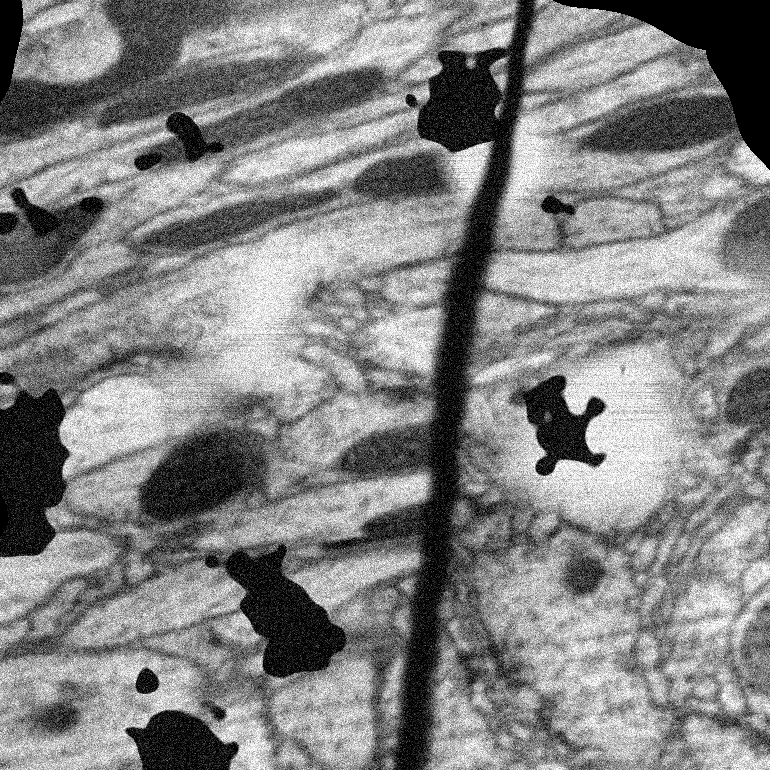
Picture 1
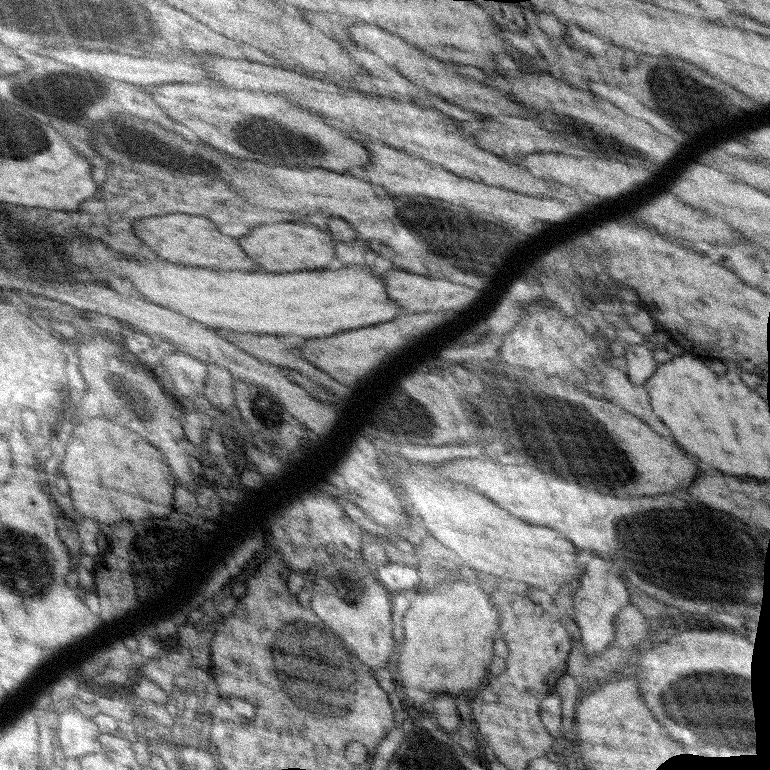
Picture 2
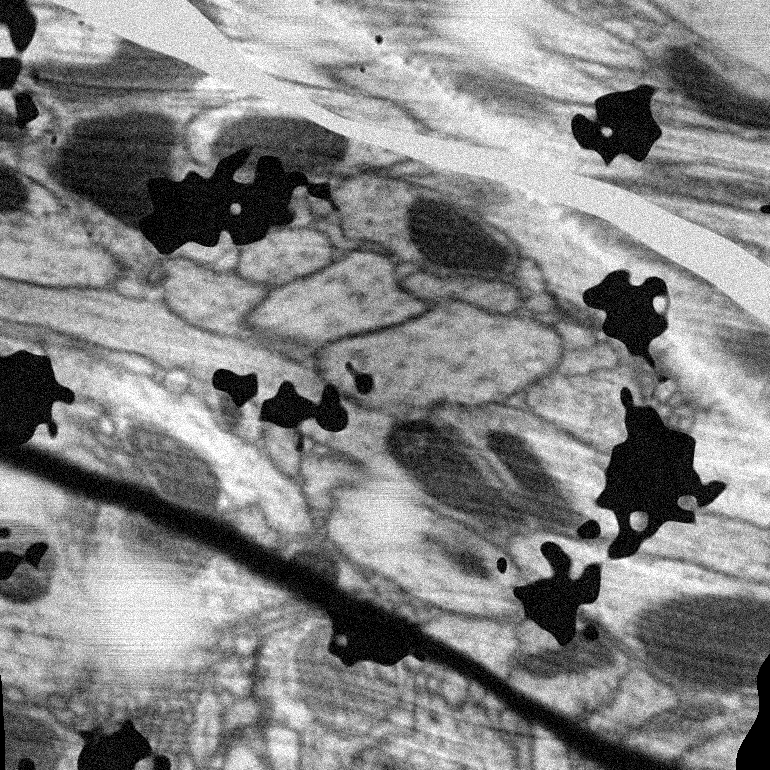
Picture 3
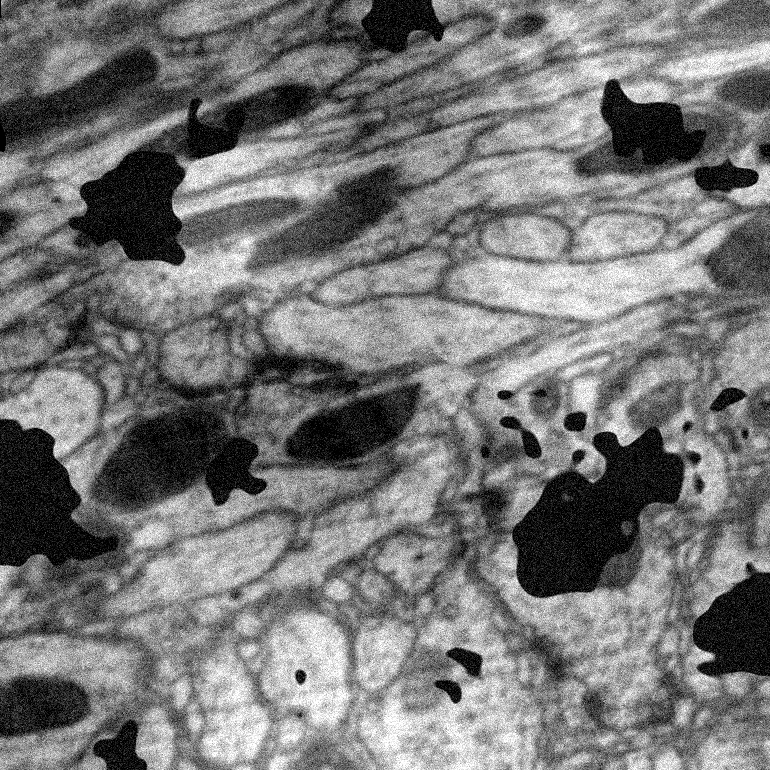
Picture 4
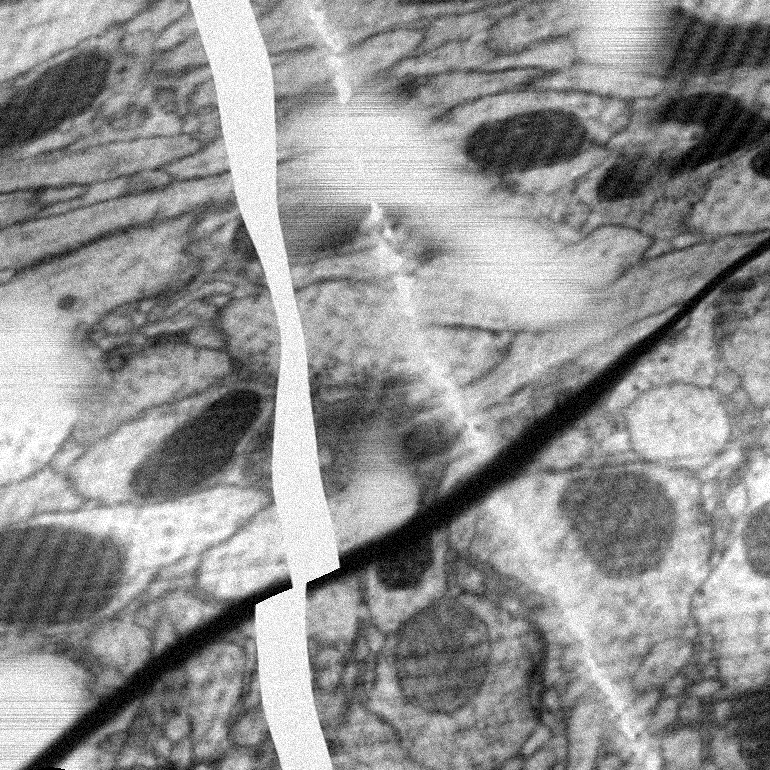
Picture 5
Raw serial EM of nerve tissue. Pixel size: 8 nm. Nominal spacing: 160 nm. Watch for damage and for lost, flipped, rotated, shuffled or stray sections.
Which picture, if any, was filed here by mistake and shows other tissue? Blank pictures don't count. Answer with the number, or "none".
none

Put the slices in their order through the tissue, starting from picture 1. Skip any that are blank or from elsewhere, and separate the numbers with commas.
1, 4, 2, 5, 3

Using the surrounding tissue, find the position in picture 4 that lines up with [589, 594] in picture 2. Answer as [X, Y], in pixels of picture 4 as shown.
[158, 596]

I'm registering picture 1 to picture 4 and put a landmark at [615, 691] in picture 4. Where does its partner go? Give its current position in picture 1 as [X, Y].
[576, 699]

